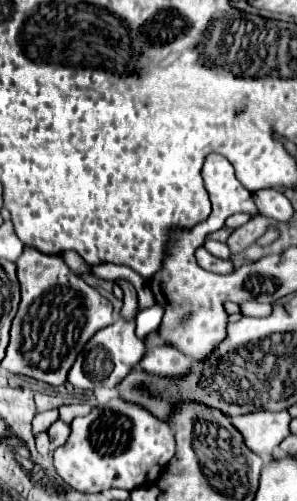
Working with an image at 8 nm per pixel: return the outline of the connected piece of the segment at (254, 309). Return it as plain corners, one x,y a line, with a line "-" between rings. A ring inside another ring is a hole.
247,301
241,303
241,315
267,315
271,311
271,305
265,303
257,303
257,301

